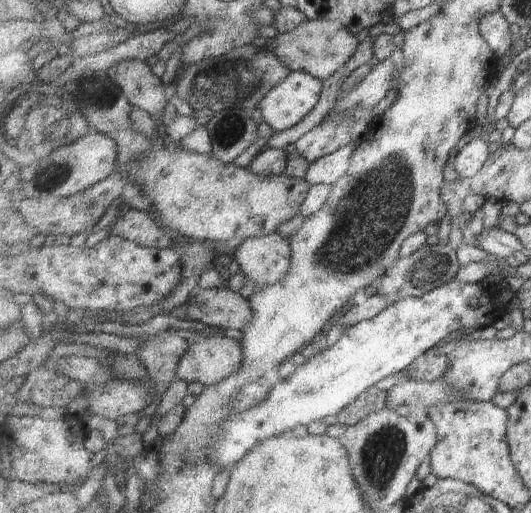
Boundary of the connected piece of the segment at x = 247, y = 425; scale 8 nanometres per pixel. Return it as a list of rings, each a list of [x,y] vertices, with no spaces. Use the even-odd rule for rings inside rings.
[[[456,278],[421,297],[408,297],[384,309],[378,316],[360,321],[346,328],[330,348],[318,346],[310,360],[298,360],[296,371],[286,381],[279,381],[262,405],[246,412],[234,412],[225,422],[219,443],[215,447],[222,469],[233,468],[266,439],[288,434],[298,424],[308,426],[326,416],[336,419],[337,414],[351,405],[370,386],[403,372],[415,360],[440,344],[448,334],[470,326],[494,324],[510,312],[506,298],[498,288],[490,292],[478,283],[463,282]],[[470,300],[475,305],[470,307]]]

